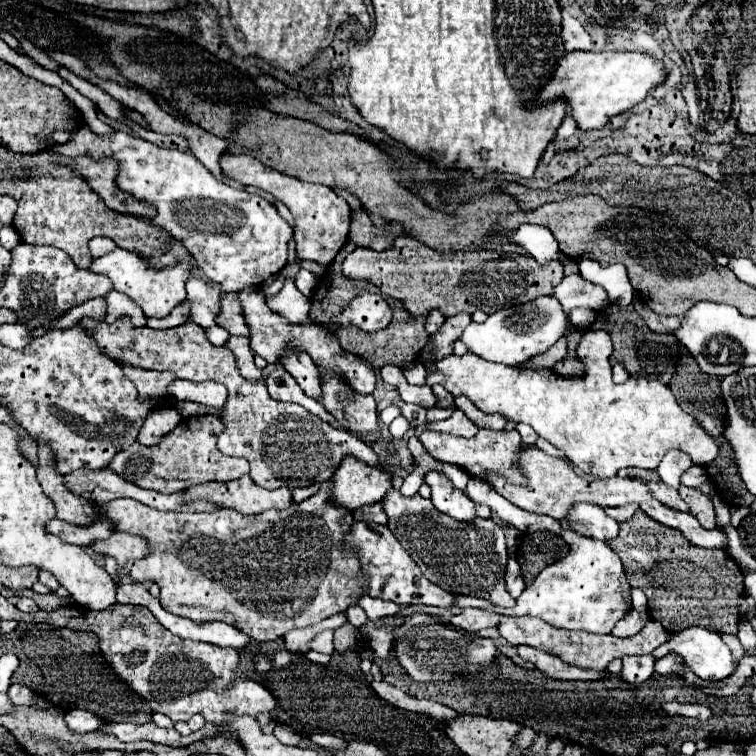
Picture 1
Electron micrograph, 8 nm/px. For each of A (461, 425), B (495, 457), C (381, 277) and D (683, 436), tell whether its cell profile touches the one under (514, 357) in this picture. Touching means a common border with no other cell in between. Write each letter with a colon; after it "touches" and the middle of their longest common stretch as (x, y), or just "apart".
A: apart
B: apart
C: touches (520, 304)
D: touches (491, 360)

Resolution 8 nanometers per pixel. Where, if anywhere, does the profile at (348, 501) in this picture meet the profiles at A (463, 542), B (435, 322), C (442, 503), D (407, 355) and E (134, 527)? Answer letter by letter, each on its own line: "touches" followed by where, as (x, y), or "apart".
A: touches (385, 492)
B: apart
C: apart
D: apart
E: touches (331, 497)

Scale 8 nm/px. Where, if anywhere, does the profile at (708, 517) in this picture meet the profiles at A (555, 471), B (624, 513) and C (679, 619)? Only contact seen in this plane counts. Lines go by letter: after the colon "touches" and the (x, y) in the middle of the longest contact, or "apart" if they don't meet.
A: touches (700, 523)
B: apart
C: apart

